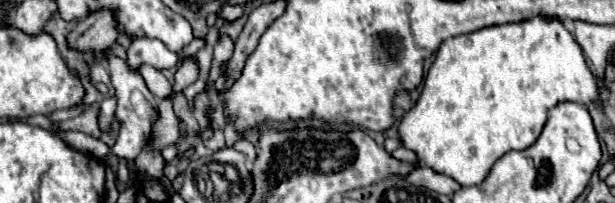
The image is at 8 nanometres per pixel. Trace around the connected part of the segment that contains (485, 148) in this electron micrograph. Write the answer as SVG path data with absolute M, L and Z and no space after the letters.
M536 17L522 23L492 25L450 37L440 45L426 73L420 99L398 123L398 139L402 147L414 151L432 171L452 177L462 187L470 187L480 183L480 179L488 175L488 167L504 153L528 149L538 139L552 107L562 101L590 105L596 99L596 79L586 65L582 47L560 21Z

